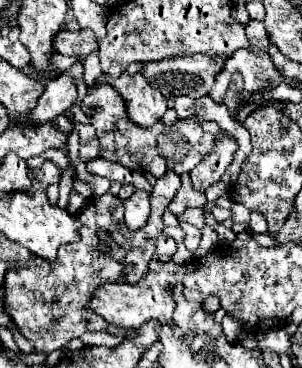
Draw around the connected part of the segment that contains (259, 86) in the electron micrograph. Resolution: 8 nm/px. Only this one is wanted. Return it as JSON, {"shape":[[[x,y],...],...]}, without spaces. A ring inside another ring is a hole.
{"shape":[[[249,22],[247,24],[247,34],[249,34],[249,49],[239,49],[231,58],[226,60],[223,70],[215,77],[215,82],[209,92],[209,98],[215,102],[221,102],[234,74],[240,74],[243,80],[243,96],[245,100],[249,98],[249,90],[253,92],[265,92],[265,82],[263,80],[275,80],[273,88],[279,86],[281,82],[277,76],[277,70],[269,58],[269,38],[263,28],[263,22]]]}

